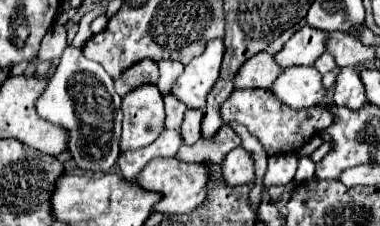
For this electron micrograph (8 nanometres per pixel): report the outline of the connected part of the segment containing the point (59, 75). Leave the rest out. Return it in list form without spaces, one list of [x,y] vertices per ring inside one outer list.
[[[70,43],[64,49],[44,95],[36,101],[36,109],[40,117],[64,127],[70,133],[68,149],[72,151],[78,167],[92,173],[106,173],[112,169],[120,155],[120,95],[114,91],[112,77],[104,71],[104,67],[86,59],[80,47]]]

